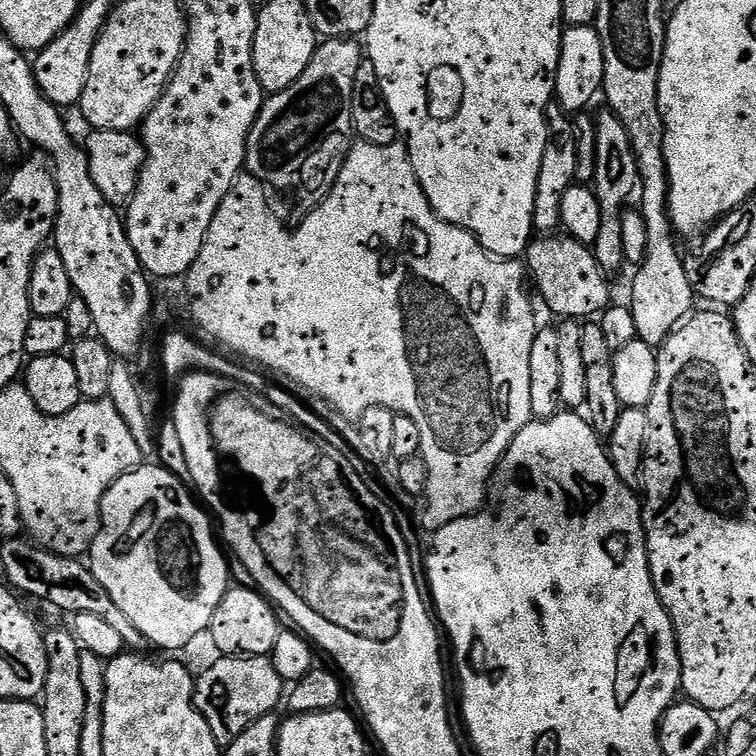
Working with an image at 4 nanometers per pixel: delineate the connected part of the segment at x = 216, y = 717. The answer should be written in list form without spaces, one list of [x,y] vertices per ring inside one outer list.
[[[221,655],[216,659],[220,660],[214,661],[201,676],[195,677],[192,701],[196,703],[196,709],[202,714],[202,718],[206,718],[206,726],[210,726],[210,734],[214,734],[221,749],[226,749],[232,745],[234,738],[238,738],[238,734],[242,734],[242,730],[246,730],[246,726],[254,726],[258,718],[271,716],[277,711],[275,708],[279,704],[281,707],[282,697],[286,692],[286,682],[278,674],[278,670],[274,670],[268,656]]]

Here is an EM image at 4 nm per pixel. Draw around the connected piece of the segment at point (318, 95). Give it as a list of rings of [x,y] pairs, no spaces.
[[[328,38],[317,43],[310,66],[302,70],[298,82],[286,90],[271,93],[264,101],[258,118],[248,135],[246,168],[261,184],[272,188],[285,188],[293,192],[302,203],[315,206],[332,193],[340,168],[354,143],[350,98],[354,94],[354,74],[362,59],[362,48],[352,38]]]

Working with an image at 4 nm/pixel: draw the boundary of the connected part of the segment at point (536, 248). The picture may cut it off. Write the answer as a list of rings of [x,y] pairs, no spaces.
[[[544,234],[533,239],[526,253],[526,268],[531,279],[532,276],[536,279],[545,306],[556,318],[578,321],[596,318],[613,299],[608,289],[609,277],[595,260],[593,249],[567,234]]]

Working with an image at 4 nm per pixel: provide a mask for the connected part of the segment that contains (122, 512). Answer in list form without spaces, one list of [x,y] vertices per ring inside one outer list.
[[[164,466],[140,467],[144,468],[133,467],[125,472],[106,490],[100,507],[100,529],[90,549],[90,567],[106,594],[142,630],[149,645],[157,644],[168,651],[165,653],[176,654],[195,636],[203,632],[205,635],[211,629],[214,610],[218,610],[230,587],[228,564],[220,553],[221,545],[209,513],[197,503],[191,491],[184,489],[185,481]]]

